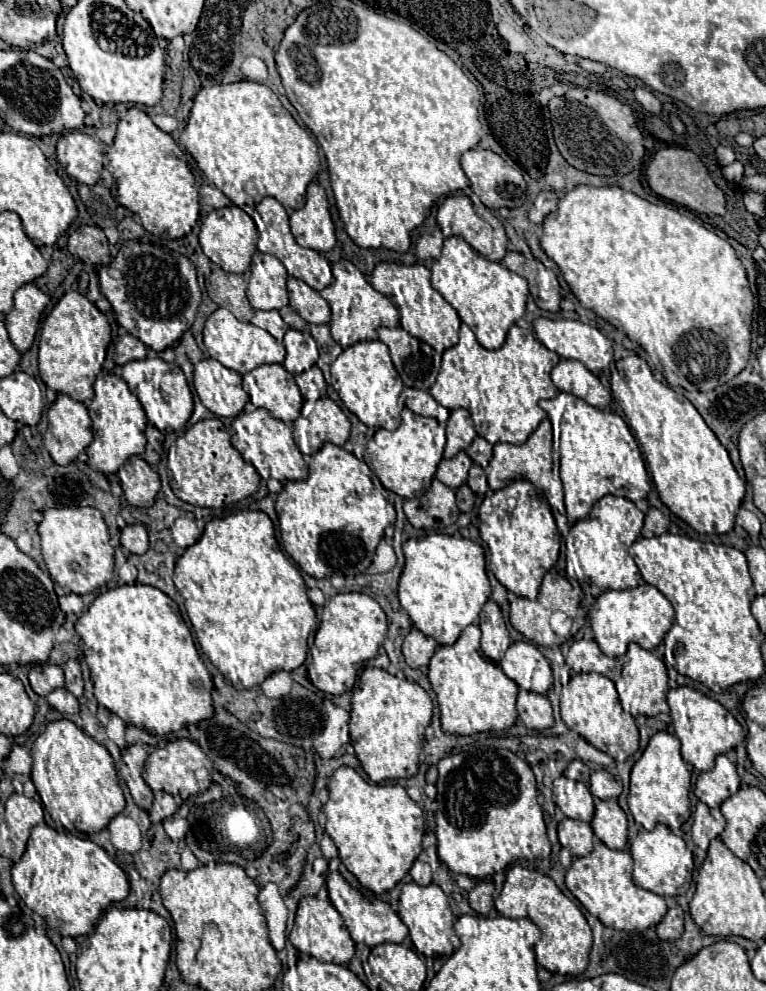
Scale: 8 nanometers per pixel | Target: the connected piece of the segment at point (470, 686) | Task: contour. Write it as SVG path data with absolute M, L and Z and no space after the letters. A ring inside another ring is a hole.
M469 625L453 645L439 647L429 661L429 673L427 675L429 675L429 681L433 685L433 691L437 693L437 701L439 701L439 709L441 709L441 727L443 727L443 731L447 731L451 735L473 735L473 733L481 733L481 731L503 731L503 729L511 727L517 719L517 709L515 709L515 699L517 699L517 691L519 691L517 683L511 681L501 671L501 667L497 663L483 657L481 647L479 647L479 639L481 639L479 625Z

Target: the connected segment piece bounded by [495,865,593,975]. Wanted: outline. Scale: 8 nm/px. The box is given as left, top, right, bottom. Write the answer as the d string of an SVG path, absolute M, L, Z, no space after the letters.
M513 865L507 871L507 879L501 895L495 901L497 911L509 919L531 919L541 929L541 939L535 945L535 957L541 967L559 975L579 975L587 969L589 951L593 943L591 927L581 909L561 893L555 881L539 871L529 871L521 865Z

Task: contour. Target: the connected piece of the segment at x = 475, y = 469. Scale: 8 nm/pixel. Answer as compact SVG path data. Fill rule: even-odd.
M473 463L473 465L471 465L471 469L469 469L467 485L469 485L477 495L485 495L485 493L487 493L487 489L489 489L487 479L485 479L485 473L483 473L483 469L481 469L477 463Z

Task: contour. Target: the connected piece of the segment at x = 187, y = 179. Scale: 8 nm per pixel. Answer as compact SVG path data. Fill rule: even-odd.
M131 107L125 113L125 117L117 125L115 141L113 141L113 147L107 149L107 155L109 155L109 171L115 177L115 185L117 185L117 201L123 207L131 209L141 219L141 225L149 233L153 233L153 235L165 233L165 235L169 235L169 239L179 239L179 237L185 237L187 233L191 233L191 229L199 221L199 191L195 187L193 173L191 173L181 149L171 139L171 135L161 131L157 125L153 125L151 117L143 109Z

